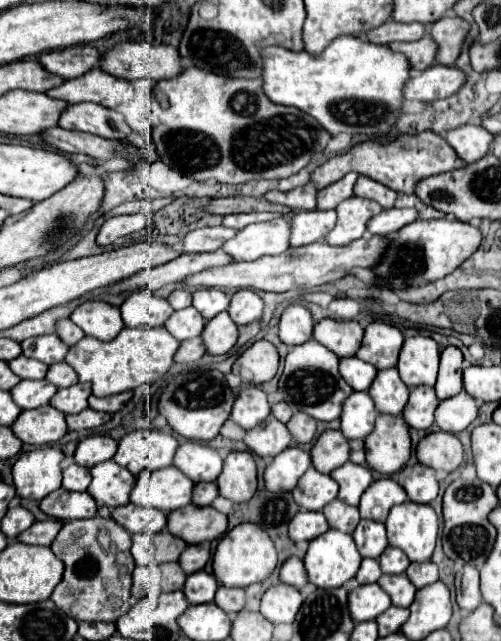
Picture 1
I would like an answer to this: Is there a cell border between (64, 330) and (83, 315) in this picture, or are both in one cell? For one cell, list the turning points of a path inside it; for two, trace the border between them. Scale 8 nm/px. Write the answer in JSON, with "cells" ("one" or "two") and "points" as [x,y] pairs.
{"cells":"two","points":[[70,317],[84,331],[85,335]]}

